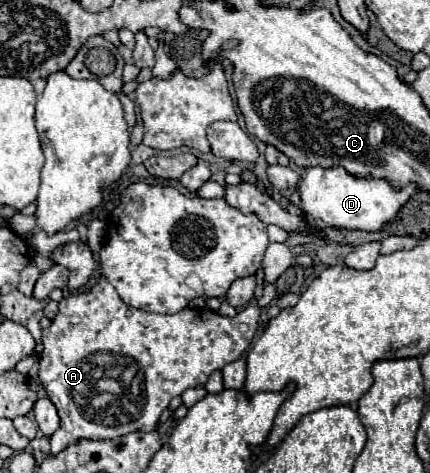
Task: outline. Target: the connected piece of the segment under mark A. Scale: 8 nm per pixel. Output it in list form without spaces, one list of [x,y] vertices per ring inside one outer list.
[[[102,277],[88,293],[76,293],[60,301],[60,311],[42,333],[38,379],[60,415],[60,429],[50,437],[52,455],[80,439],[116,439],[134,431],[154,431],[160,413],[172,397],[190,387],[204,387],[214,371],[236,361],[250,345],[258,327],[260,309],[248,305],[236,317],[222,317],[210,309],[182,309],[174,315],[158,315],[126,305],[116,289]]]

